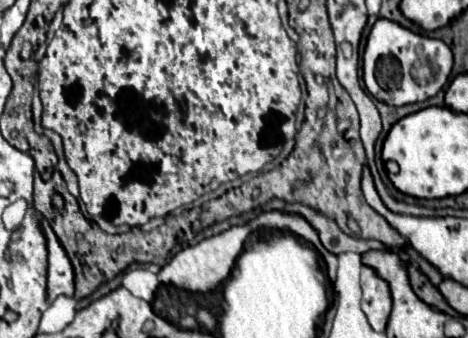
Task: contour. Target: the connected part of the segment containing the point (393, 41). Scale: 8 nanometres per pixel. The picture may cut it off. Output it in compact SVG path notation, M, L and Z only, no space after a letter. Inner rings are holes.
M380 18L370 30L364 48L364 84L366 90L380 102L390 106L404 106L414 102L424 102L438 94L452 74L452 50L436 38L418 36L390 20ZM420 48L420 64L418 64Z

